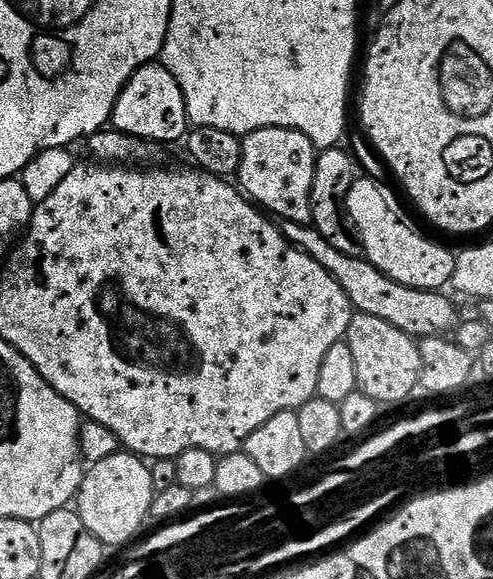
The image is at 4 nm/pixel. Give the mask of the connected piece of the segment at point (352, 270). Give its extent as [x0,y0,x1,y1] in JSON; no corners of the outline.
[281,220,460,338]

